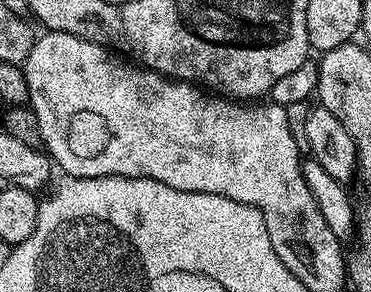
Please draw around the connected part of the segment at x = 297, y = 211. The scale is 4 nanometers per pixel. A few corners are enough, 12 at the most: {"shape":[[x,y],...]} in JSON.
{"shape":[[48,31],[22,66],[43,150],[239,199],[276,251],[342,240],[287,107]]}

